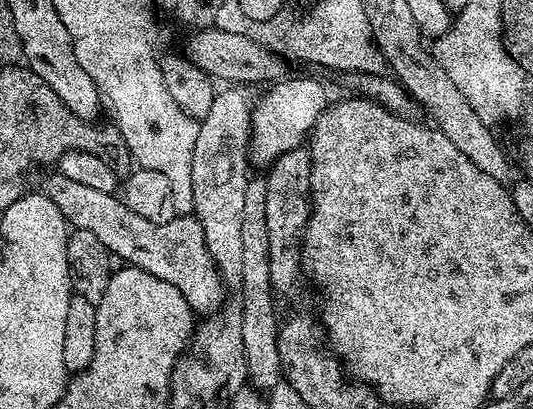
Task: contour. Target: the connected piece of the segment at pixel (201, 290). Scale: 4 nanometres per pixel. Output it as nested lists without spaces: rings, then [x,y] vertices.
[[[61,173],[53,174],[46,179],[44,193],[54,202],[54,211],[62,214],[59,216],[71,228],[96,233],[111,256],[118,258],[119,255],[123,264],[139,267],[152,273],[152,277],[168,281],[168,285],[176,285],[176,289],[186,294],[194,312],[210,313],[215,310],[213,307],[222,299],[224,280],[212,261],[212,253],[208,253],[204,229],[193,214],[179,213],[167,223],[144,221],[144,217],[132,213],[132,209],[128,209],[117,194],[100,193],[100,189],[80,185]]]

